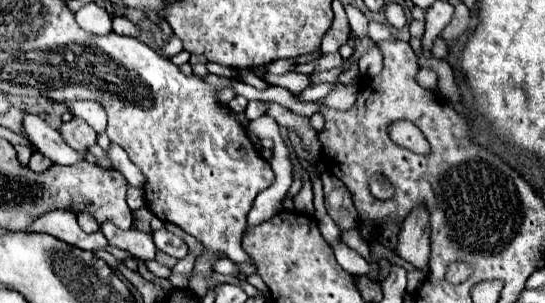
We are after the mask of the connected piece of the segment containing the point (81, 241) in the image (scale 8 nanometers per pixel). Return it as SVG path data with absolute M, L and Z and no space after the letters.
M53 210L47 212L45 216L39 216L35 220L35 224L31 224L27 228L27 232L43 232L43 234L51 234L71 246L77 246L81 250L105 250L107 248L107 240L101 232L95 234L85 234L81 230L81 226L77 224L77 214L69 212L69 210Z

